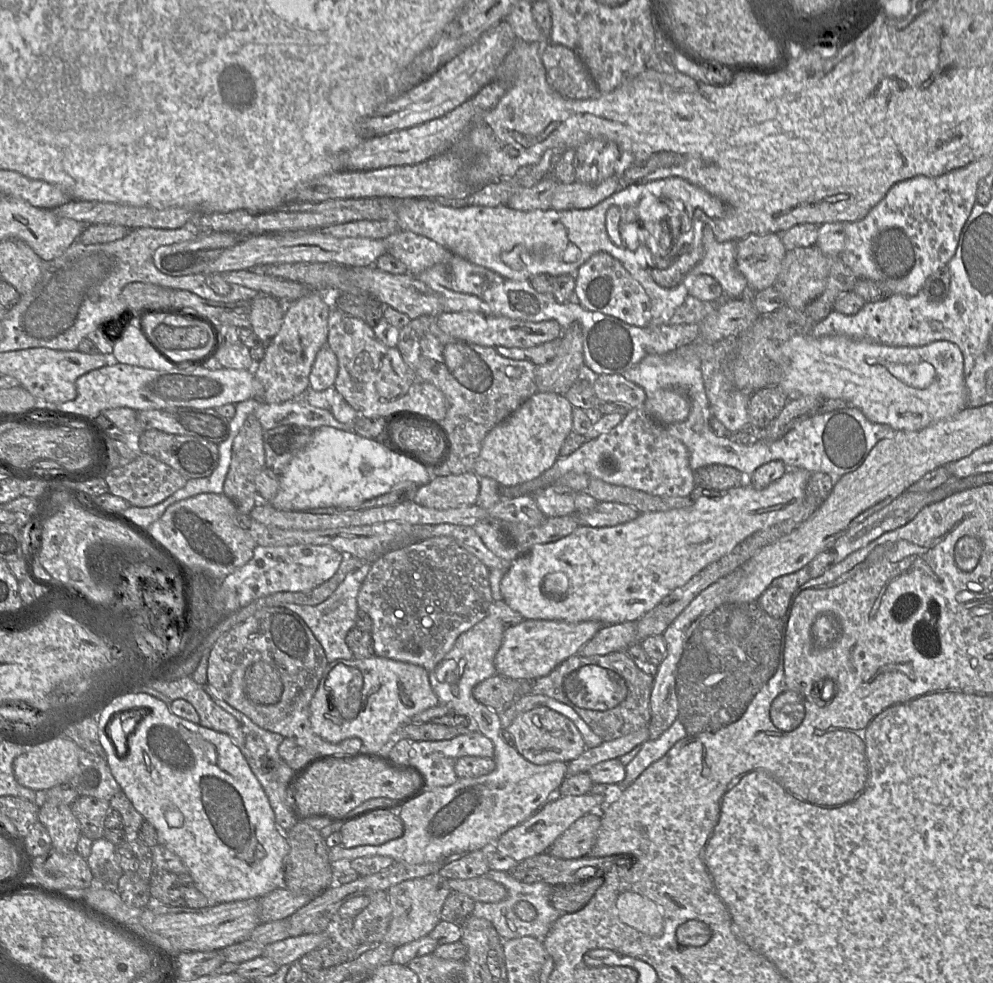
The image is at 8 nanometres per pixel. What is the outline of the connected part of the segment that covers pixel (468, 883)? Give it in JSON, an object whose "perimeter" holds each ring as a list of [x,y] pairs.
{"perimeter":[[[486,876],[472,879],[450,879],[449,888],[471,897],[476,902],[496,903],[504,900],[507,896],[506,888]]]}

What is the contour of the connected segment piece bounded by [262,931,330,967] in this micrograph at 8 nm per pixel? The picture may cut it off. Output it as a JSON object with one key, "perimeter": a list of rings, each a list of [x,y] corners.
{"perimeter":[[[330,931],[289,937],[266,945],[262,956],[271,959],[279,967],[291,965],[306,953],[319,947],[329,937]]]}

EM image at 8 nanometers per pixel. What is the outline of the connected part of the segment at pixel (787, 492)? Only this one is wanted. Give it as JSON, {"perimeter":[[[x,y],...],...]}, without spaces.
{"perimeter":[[[787,468],[786,472],[768,487],[762,490],[754,489],[748,482],[721,493],[715,497],[700,497],[694,501],[693,505],[687,508],[674,509],[664,512],[640,513],[640,515],[629,522],[610,527],[579,526],[570,535],[559,541],[537,544],[527,553],[519,555],[511,563],[507,572],[500,582],[500,592],[503,600],[514,611],[520,613],[525,620],[552,620],[564,621],[568,623],[579,623],[584,621],[598,621],[604,625],[619,624],[624,622],[637,622],[642,616],[656,607],[666,596],[676,588],[686,584],[701,570],[711,563],[729,554],[740,542],[750,535],[770,526],[778,524],[791,518],[799,509],[805,496],[807,481],[811,472],[805,469]]]}

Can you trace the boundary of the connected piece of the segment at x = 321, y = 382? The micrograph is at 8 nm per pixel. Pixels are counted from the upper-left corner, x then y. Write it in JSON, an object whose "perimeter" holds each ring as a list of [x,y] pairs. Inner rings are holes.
{"perimeter":[[[322,347],[313,362],[309,375],[308,389],[324,391],[334,387],[335,380],[339,377],[339,361],[334,352],[328,347]]]}

